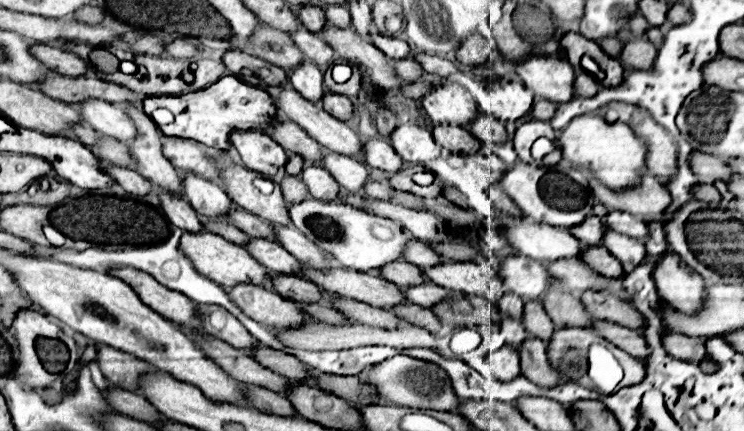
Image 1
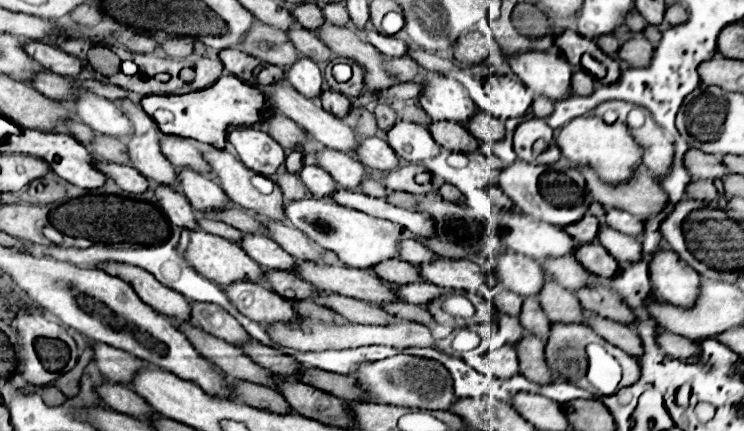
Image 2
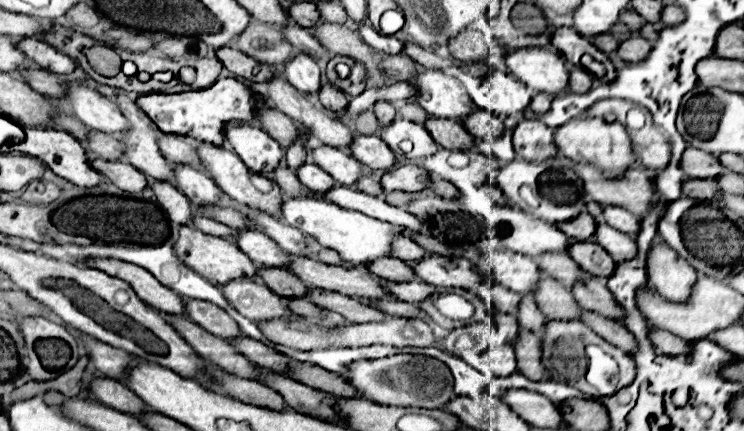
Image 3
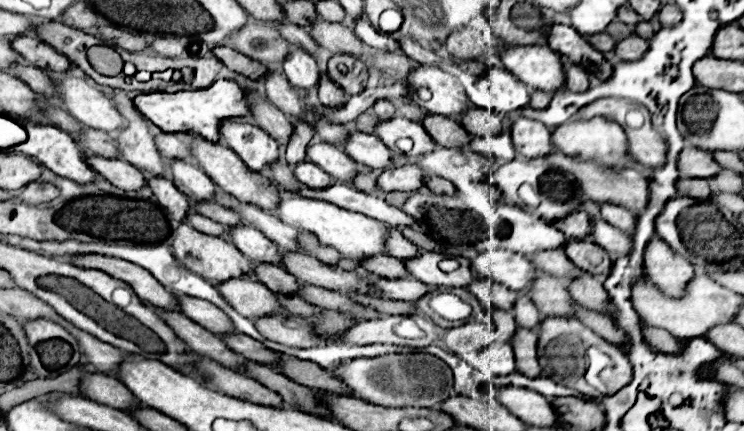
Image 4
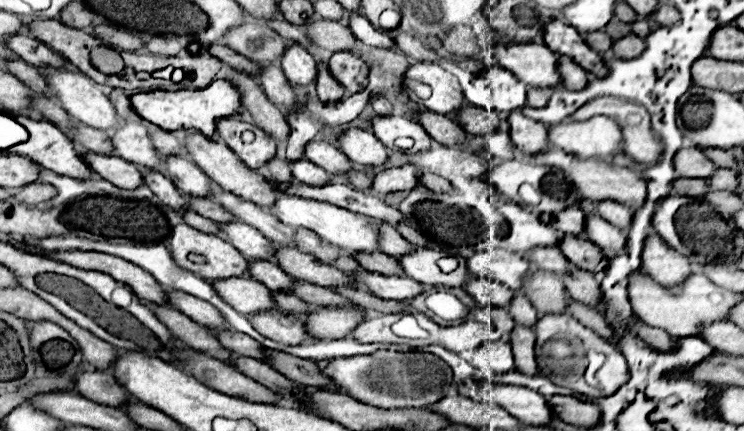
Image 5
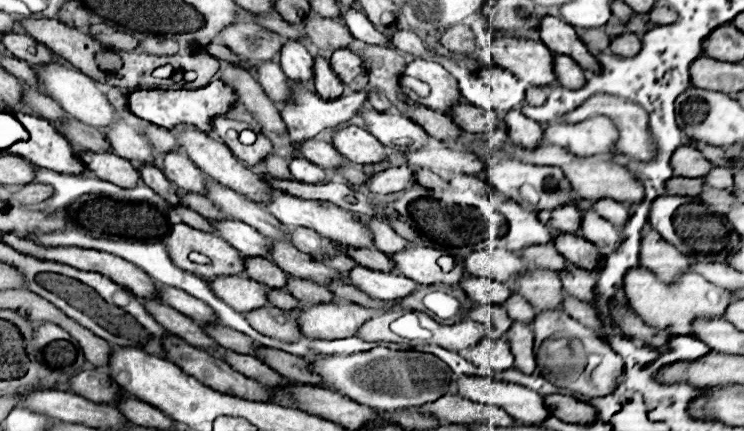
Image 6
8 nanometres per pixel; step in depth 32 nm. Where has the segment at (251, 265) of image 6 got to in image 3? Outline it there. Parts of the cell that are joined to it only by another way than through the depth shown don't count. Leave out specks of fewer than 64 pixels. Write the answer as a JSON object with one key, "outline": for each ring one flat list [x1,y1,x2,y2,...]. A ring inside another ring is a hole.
{"outline":[[262,266,258,270,258,276,264,280,270,290,274,290,278,296,304,296,306,294,306,284,300,282,292,272,284,268,270,268]]}

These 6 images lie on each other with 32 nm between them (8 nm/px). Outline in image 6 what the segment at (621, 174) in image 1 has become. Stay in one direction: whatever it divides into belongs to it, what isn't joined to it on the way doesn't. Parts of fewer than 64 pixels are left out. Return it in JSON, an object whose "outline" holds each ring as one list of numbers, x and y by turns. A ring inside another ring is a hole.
{"outline":[[606,116,588,118,578,126,562,126,562,122,544,126,544,142,566,146,574,154,612,154,618,132]]}

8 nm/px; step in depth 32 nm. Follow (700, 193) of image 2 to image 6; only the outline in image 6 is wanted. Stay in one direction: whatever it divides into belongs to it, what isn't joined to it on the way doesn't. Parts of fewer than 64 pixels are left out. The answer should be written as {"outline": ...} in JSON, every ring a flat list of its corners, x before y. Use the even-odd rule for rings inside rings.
{"outline":[[672,176,666,180,666,192,670,196,696,196,698,190,702,190,702,182,698,178,678,178]]}

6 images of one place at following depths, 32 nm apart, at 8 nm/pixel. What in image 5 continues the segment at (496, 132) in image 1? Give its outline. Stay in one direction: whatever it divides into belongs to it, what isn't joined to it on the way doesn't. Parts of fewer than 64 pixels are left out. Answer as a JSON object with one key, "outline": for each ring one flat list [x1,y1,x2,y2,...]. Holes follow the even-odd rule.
{"outline":[[462,106,456,110,454,120,470,134,490,134,498,128,498,116,496,112,482,110,476,106]]}

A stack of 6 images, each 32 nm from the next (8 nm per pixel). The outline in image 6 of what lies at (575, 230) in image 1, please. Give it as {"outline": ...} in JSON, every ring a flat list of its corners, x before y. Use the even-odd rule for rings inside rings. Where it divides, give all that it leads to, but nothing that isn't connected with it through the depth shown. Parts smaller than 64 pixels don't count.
{"outline":[[568,204,568,206,560,206,558,210,540,210,538,212,538,218,542,224,554,228,554,230,566,230,566,232,574,232,578,230,578,222,580,222,580,216,582,212]]}

